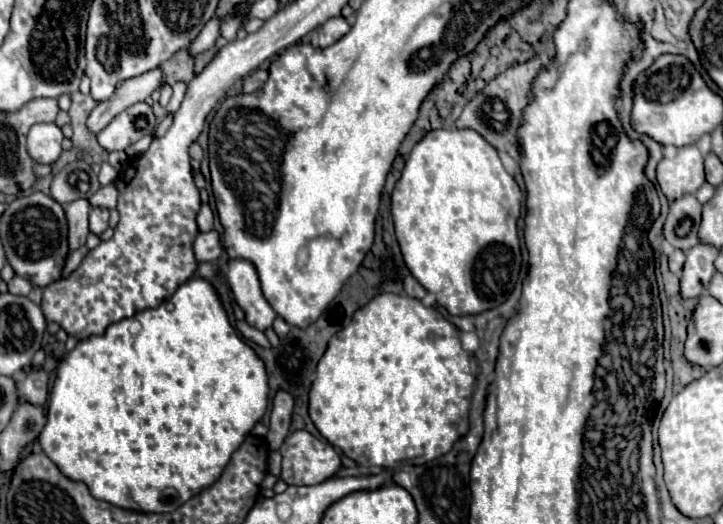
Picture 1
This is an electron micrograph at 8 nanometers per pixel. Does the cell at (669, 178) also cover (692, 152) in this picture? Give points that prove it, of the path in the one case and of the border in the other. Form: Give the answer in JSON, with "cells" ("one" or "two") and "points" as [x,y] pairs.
{"cells":"one","points":[[683,169]]}

